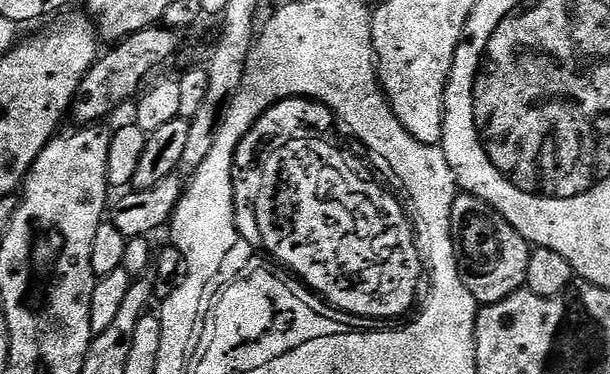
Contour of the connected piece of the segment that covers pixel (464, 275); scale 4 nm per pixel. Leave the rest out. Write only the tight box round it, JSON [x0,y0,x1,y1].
[451,192,531,306]

